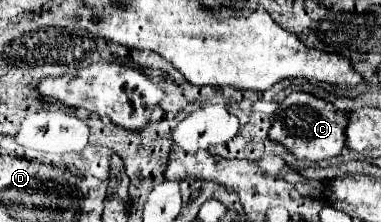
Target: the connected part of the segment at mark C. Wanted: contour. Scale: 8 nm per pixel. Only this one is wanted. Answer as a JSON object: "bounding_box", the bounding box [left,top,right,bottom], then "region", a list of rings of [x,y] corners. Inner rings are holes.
{"bounding_box":[270,92,348,162],"region":[[[292,92],[288,98],[280,102],[278,116],[274,116],[270,138],[286,146],[296,158],[306,158],[312,162],[334,158],[342,154],[346,146],[346,126],[348,114],[334,108],[330,102],[308,94],[308,92]]]}

